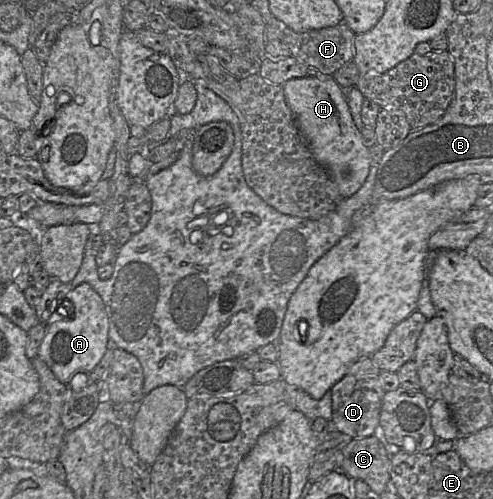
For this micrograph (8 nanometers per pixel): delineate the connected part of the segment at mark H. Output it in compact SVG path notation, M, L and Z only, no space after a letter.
M305 76L286 81L282 89L315 160L330 173L342 198L355 194L372 165L369 148L363 144L361 133L353 122L342 87L333 78L323 81L315 76Z

